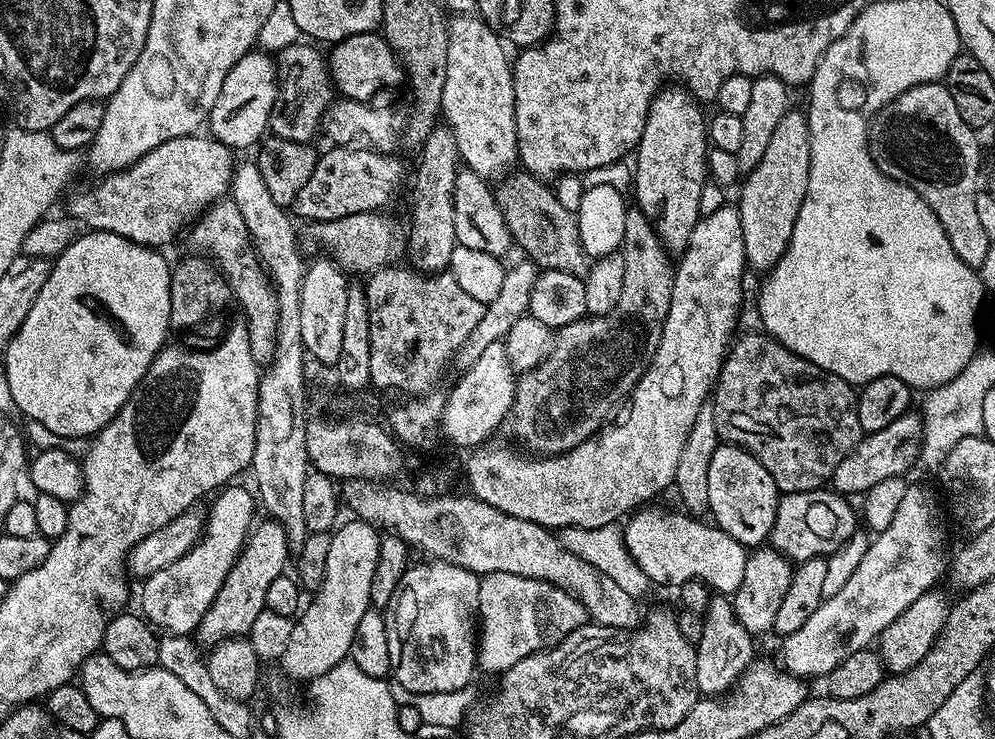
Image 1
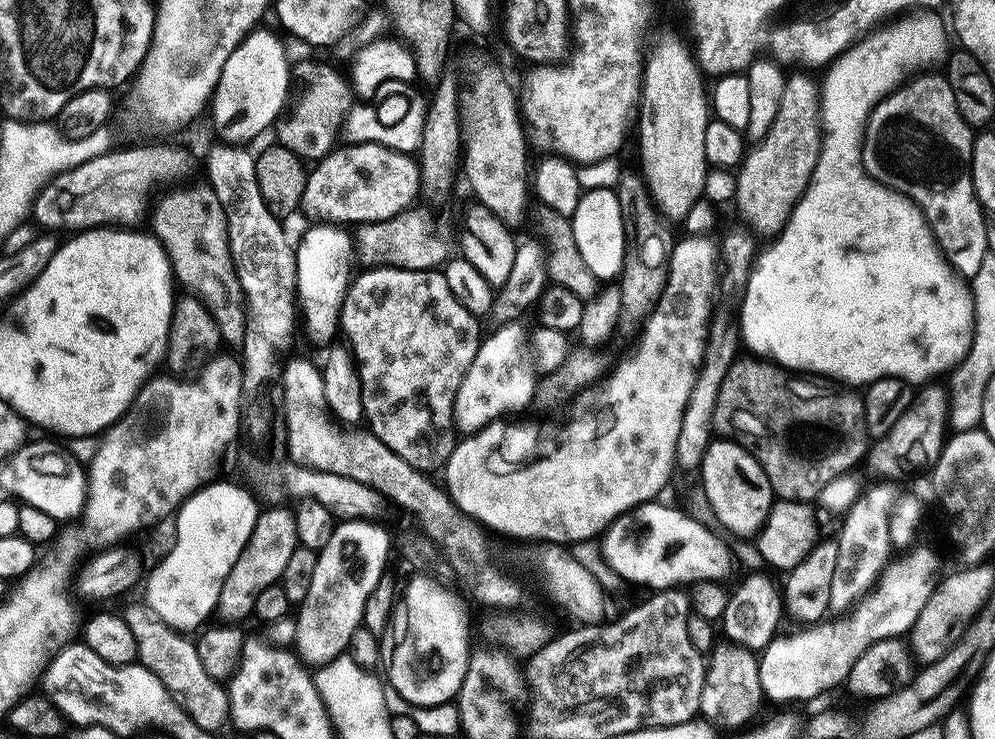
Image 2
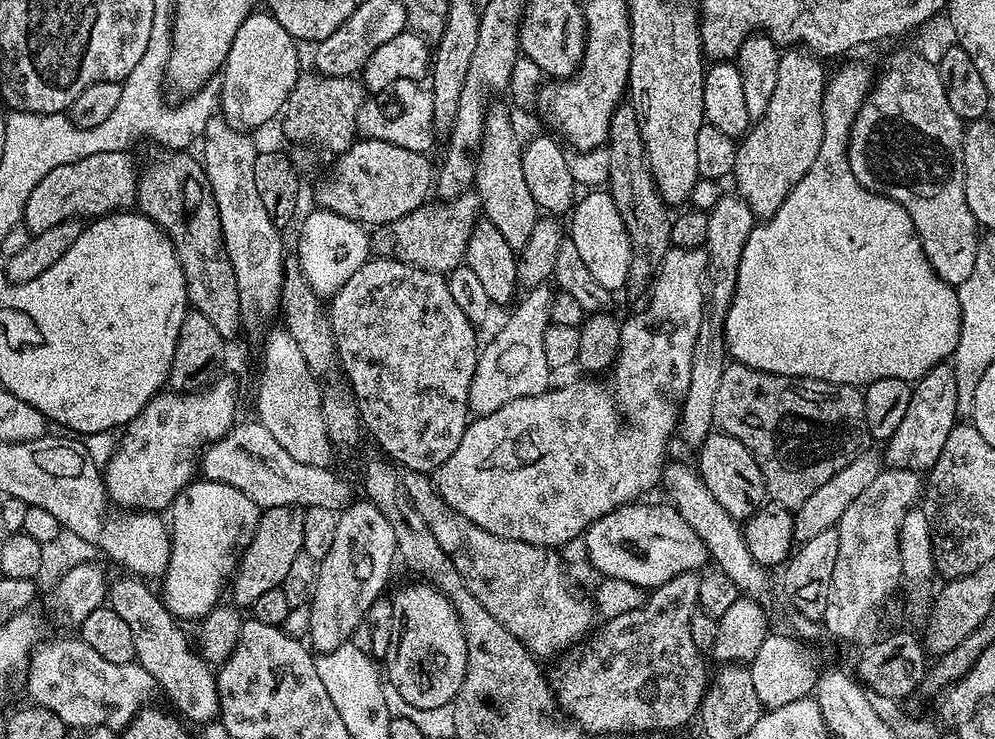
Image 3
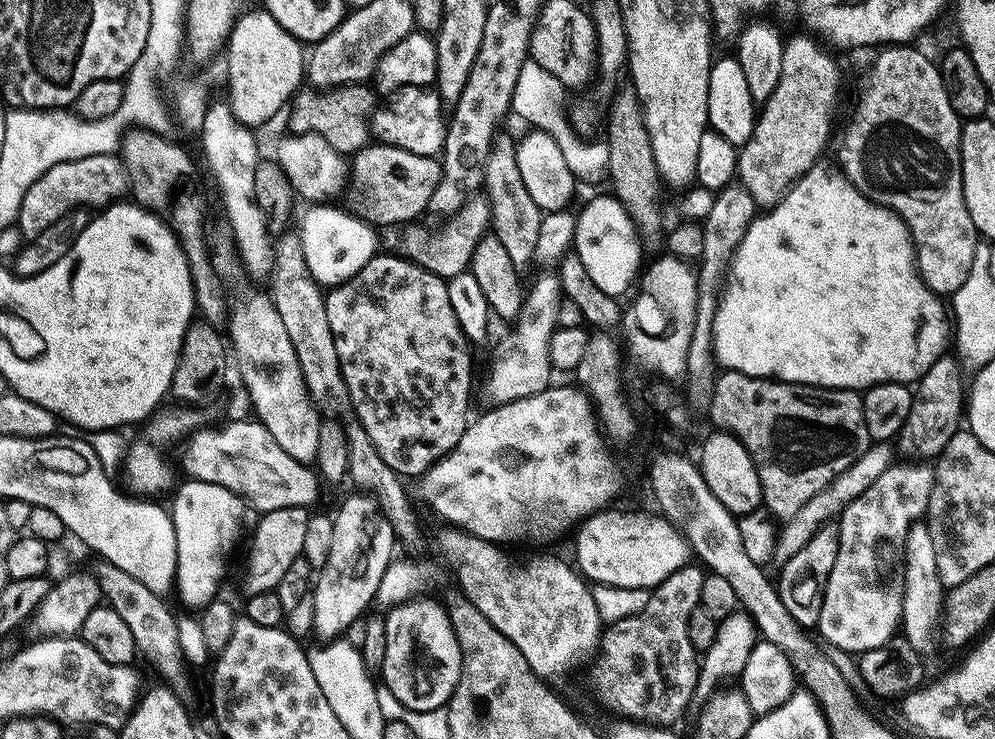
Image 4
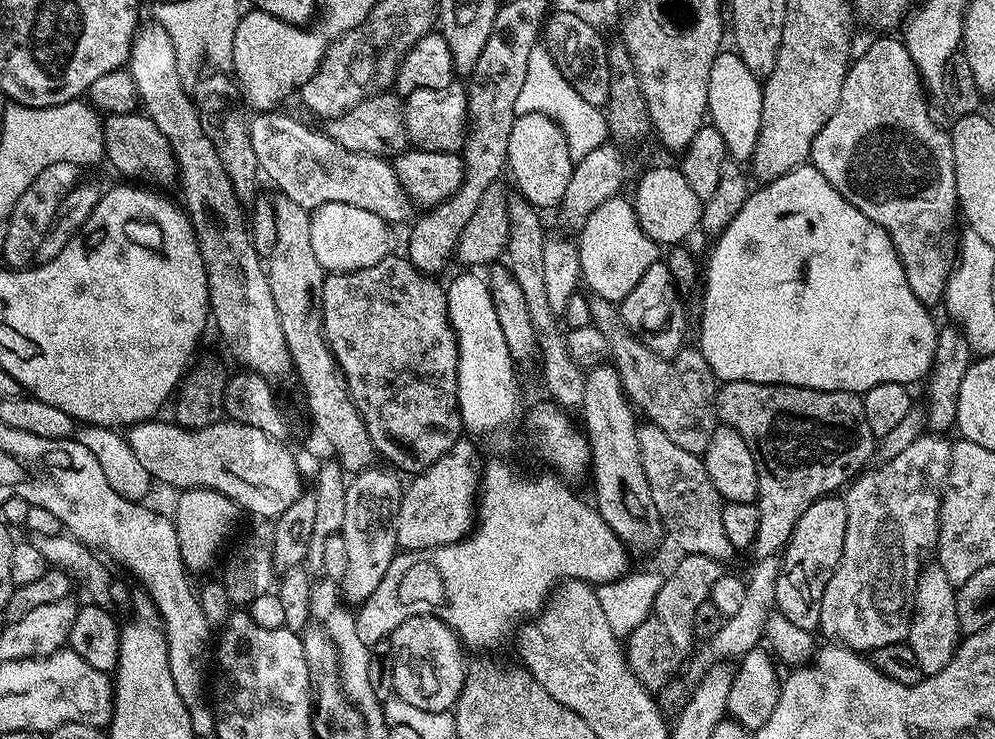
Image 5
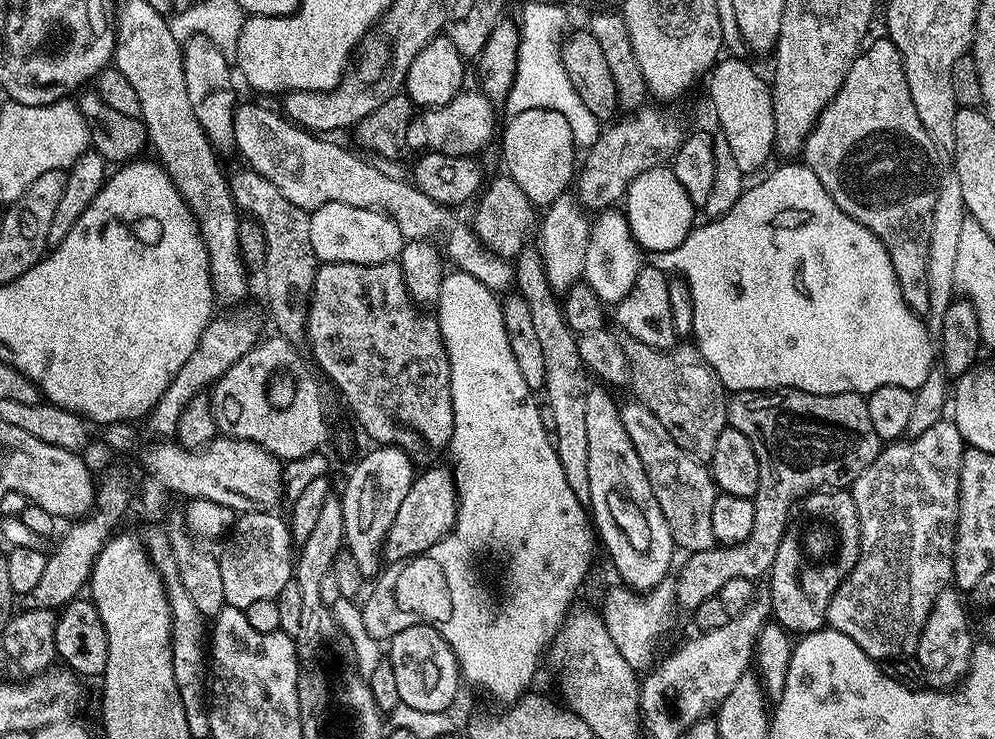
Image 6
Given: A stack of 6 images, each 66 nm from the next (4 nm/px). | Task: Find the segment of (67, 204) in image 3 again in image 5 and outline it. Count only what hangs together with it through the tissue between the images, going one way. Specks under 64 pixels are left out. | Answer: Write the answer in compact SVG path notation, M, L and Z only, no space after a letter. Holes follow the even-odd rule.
M54 162L54 166L46 166L30 186L26 186L26 194L18 198L14 210L6 221L6 246L2 250L4 256L3 263L13 270L29 267L30 261L35 257L38 250L38 242L46 238L46 230L52 224L52 219L56 217L58 206L70 190L81 183L81 165L70 162Z

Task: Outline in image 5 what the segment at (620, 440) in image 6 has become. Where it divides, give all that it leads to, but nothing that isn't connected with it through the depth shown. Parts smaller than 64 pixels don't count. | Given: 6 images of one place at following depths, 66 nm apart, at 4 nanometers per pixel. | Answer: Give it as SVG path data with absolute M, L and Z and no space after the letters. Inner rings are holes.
M599 366L587 373L582 408L588 411L582 428L588 437L588 447L592 449L590 476L596 479L596 511L633 553L658 547L660 536L662 540L665 535L664 523L660 521L658 506L654 506L654 494L650 494L650 482L646 482L646 470L642 470L636 437L638 416L630 407L615 367Z

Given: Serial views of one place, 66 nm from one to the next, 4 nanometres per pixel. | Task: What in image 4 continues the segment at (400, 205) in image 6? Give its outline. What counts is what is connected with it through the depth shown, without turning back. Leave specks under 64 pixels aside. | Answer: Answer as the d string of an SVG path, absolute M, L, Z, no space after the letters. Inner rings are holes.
M285 115L275 116L273 119L268 119L266 123L260 124L255 129L255 137L257 142L257 152L261 159L270 161L278 166L279 170L287 178L292 186L293 193L304 199L306 202L318 204L326 202L328 198L340 195L344 188L350 184L350 164L347 157L340 153L320 135L314 135L313 132L308 132L306 135L298 135L290 132L287 127L287 117Z

